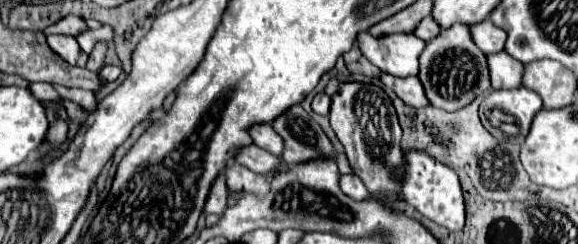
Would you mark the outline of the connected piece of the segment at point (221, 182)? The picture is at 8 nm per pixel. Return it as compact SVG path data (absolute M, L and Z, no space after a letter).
M219 175L217 181L213 183L209 199L205 203L205 213L215 213L221 217L225 213L225 207L227 207L227 197L229 197L229 191L225 185L225 175Z

